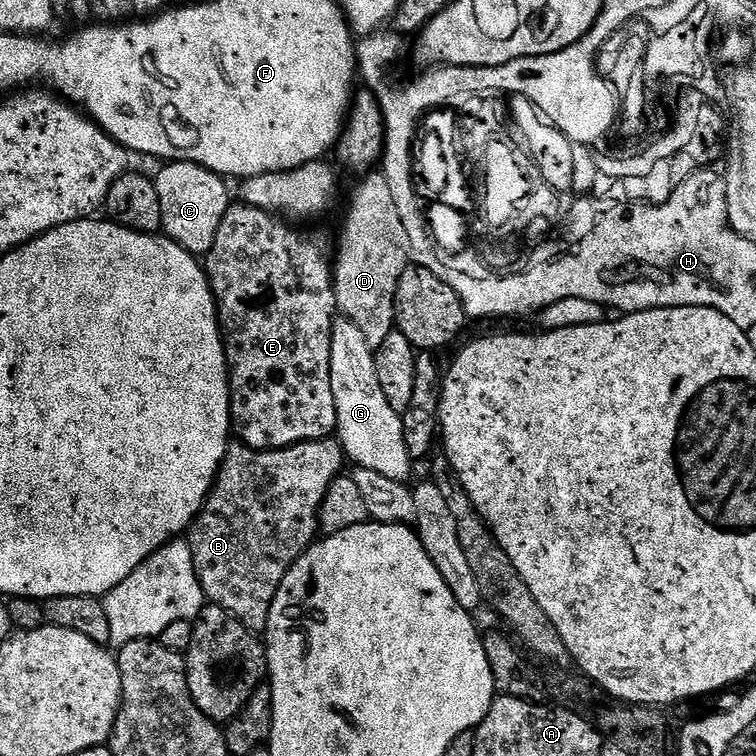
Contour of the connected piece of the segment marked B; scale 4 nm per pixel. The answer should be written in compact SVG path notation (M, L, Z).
M331 437L324 440L311 440L310 443L293 444L288 448L274 448L271 450L249 448L243 442L229 443L224 455L224 461L220 464L220 473L216 475L216 481L212 484L212 493L208 495L208 501L204 503L204 509L196 516L196 520L192 523L191 529L186 536L194 558L194 570L198 574L198 582L202 586L205 597L211 603L216 604L222 610L226 610L230 615L238 617L252 632L260 634L267 629L270 606L278 594L278 586L282 586L282 578L286 578L286 574L294 566L296 559L305 550L312 547L317 539L320 527L321 504L328 493L328 487L343 473L343 464L346 464L344 448L341 447L337 439Z

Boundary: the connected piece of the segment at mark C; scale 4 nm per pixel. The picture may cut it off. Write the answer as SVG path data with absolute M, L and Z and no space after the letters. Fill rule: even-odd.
M178 160L163 165L154 179L158 190L158 202L162 202L162 232L168 239L178 242L193 256L203 257L214 246L214 234L218 234L218 226L222 226L222 218L229 210L228 188L225 177L204 168L201 164L192 164L189 160Z

